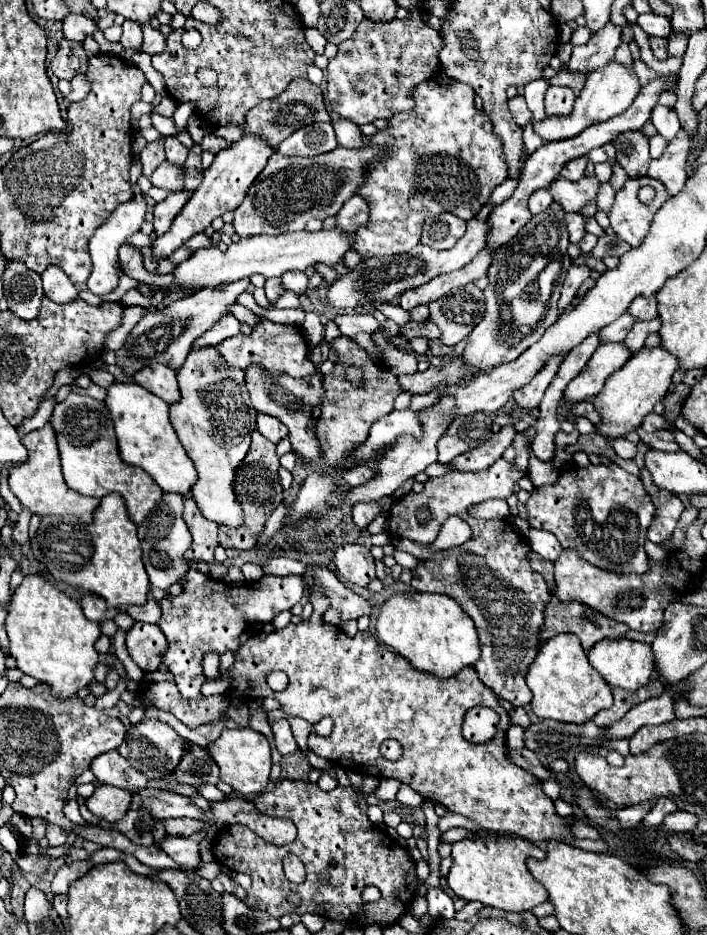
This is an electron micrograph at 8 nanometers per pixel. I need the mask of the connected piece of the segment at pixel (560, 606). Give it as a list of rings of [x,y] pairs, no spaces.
[[[556,595],[544,607],[544,627],[540,629],[540,641],[548,641],[558,633],[574,633],[582,649],[588,651],[602,639],[616,639],[628,631],[626,625],[600,615],[600,611],[584,607],[584,603],[560,603]]]

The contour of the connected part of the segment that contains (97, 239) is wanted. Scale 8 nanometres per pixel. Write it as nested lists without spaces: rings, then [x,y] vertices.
[[[136,193],[134,199],[130,203],[122,203],[116,207],[116,211],[106,219],[104,225],[100,225],[96,229],[96,233],[92,235],[90,239],[90,255],[92,255],[92,263],[94,263],[94,271],[92,275],[88,277],[88,289],[94,293],[94,295],[106,295],[110,291],[114,291],[118,287],[118,277],[122,273],[122,265],[120,265],[120,259],[118,259],[118,249],[122,245],[126,245],[128,237],[136,231],[140,231],[142,223],[144,223],[144,217],[146,217],[146,201],[144,201],[144,195],[142,193]]]

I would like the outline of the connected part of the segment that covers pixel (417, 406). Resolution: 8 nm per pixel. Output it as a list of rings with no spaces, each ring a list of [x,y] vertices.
[[[440,384],[438,387],[434,388],[429,394],[425,395],[415,395],[411,400],[409,407],[414,409],[414,411],[419,411],[423,408],[431,406],[440,395],[440,391],[444,389],[445,384]]]

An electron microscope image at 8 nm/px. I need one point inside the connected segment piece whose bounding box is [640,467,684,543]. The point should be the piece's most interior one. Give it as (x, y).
(668, 506)

